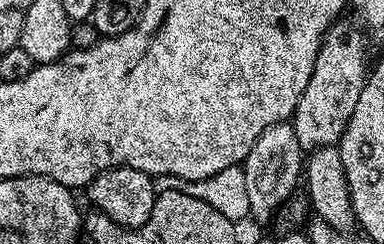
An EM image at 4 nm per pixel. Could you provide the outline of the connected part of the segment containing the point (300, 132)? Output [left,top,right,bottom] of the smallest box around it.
[292,24,368,151]

